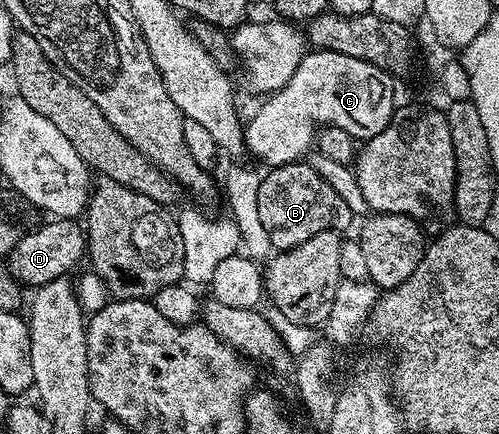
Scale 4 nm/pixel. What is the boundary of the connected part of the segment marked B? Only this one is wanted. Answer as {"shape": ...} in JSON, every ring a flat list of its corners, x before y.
{"shape":[[308,162,284,164,269,168,260,177,260,221,269,231,274,249,288,250,307,242,320,232,345,230,355,220,352,210,339,198,339,194]]}

